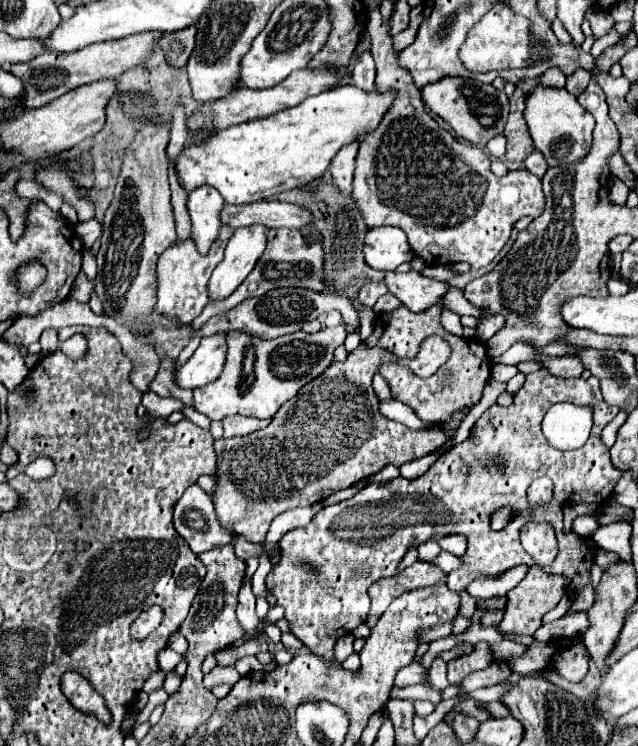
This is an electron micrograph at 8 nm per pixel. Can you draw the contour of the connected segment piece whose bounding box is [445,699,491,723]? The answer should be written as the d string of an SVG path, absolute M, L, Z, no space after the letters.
M465 699L465 701L461 701L461 703L459 703L459 705L445 717L447 723L453 721L453 715L455 715L455 713L467 713L467 715L479 719L479 721L485 721L485 719L491 717L485 709L481 709L481 703L479 703L479 701L473 701L473 699Z

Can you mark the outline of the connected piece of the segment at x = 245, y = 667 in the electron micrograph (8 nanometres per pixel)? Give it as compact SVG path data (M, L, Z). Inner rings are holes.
M243 657L243 659L239 659L237 663L235 663L235 669L239 671L239 675L245 675L247 671L271 671L271 669L275 669L275 665L261 665L259 661L257 661L257 657Z

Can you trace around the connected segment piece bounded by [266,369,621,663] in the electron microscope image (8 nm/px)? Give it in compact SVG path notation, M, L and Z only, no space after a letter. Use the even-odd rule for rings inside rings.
M541 369L526 375L523 387L509 407L491 405L475 423L475 437L453 447L449 451L451 459L437 459L423 477L415 481L397 477L389 483L369 483L355 497L323 507L307 527L289 531L281 539L280 562L266 577L267 588L275 595L277 604L285 609L291 633L309 651L333 663L333 647L335 639L341 639L341 623L345 635L366 622L370 606L369 585L377 579L397 575L401 557L411 545L419 545L411 543L413 529L439 527L439 523L443 523L443 531L463 533L469 539L469 549L461 557L463 565L448 574L450 590L463 591L477 577L499 577L517 565L535 565L519 541L521 527L535 520L549 522L559 541L557 559L545 567L545 571L555 567L555 573L563 575L565 581L571 583L571 591L577 593L579 587L589 583L593 555L599 549L591 539L563 533L562 506L565 501L603 505L611 497L621 471L613 467L609 449L601 443L599 435L617 413L619 407L609 405L603 399L599 379L563 379ZM557 401L593 407L591 437L575 451L549 447L541 431L543 415ZM499 465L505 465L503 471L499 471ZM543 475L553 481L553 499L545 503L544 508L531 506L527 501L527 489L533 479ZM439 503L443 503L443 507L439 507ZM503 505L511 505L519 513L503 531L495 533L489 527L489 515ZM379 527L383 527L385 533L389 531L389 536L375 541L379 539ZM305 565L311 569L305 569Z

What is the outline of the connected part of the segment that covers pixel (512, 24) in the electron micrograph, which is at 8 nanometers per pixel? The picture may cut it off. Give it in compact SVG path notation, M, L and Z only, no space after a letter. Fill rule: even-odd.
M497 3L479 23L475 23L475 27L471 27L463 47L459 49L459 59L463 67L467 67L467 71L473 73L529 67L533 63L531 39L531 21L521 15L515 15L505 3Z

